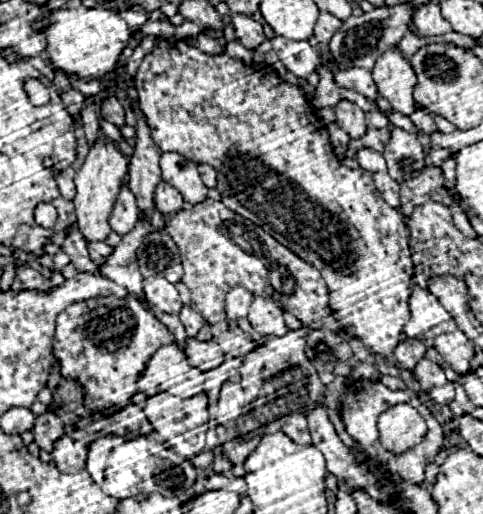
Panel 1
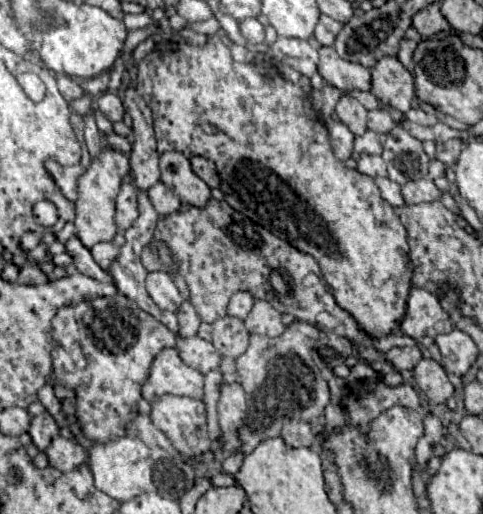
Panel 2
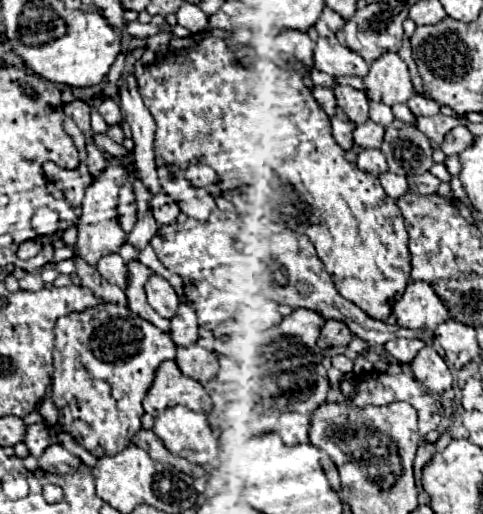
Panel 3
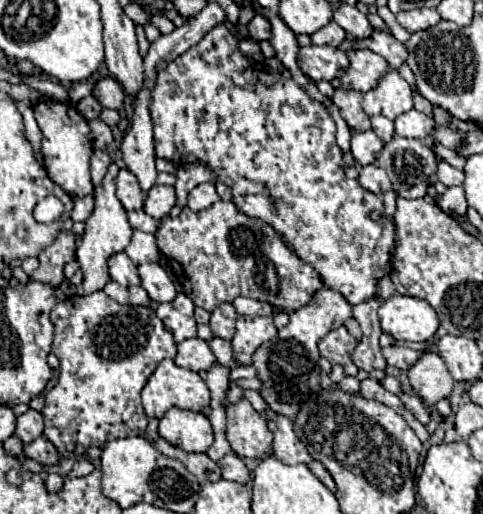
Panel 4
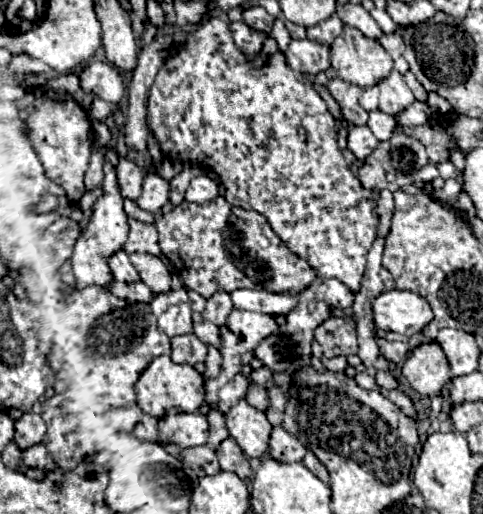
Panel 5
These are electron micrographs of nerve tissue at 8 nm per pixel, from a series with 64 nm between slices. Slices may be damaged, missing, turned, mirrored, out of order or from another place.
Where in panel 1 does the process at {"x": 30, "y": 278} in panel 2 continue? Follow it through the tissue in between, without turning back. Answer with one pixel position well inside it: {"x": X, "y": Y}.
{"x": 28, "y": 278}

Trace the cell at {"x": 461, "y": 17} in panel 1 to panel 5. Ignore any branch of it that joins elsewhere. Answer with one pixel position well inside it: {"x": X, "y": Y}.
{"x": 456, "y": 1}

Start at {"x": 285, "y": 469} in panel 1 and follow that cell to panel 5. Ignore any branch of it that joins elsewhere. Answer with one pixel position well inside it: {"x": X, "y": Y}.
{"x": 293, "y": 502}

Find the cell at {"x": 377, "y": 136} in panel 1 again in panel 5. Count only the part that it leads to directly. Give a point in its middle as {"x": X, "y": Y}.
{"x": 362, "y": 141}

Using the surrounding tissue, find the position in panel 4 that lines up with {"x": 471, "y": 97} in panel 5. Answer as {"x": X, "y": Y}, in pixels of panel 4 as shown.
{"x": 474, "y": 104}

